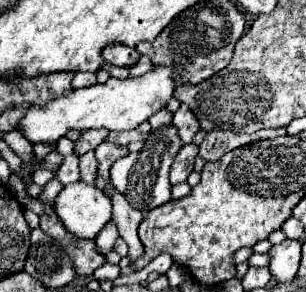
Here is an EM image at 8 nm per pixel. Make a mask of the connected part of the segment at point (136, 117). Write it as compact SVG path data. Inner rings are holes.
M152 68L140 78L110 78L106 84L88 86L82 90L74 90L68 96L58 96L44 106L30 106L24 118L16 124L16 130L34 146L42 142L58 142L70 130L132 130L138 124L146 122L160 106L166 106L174 94L174 76L180 68Z

